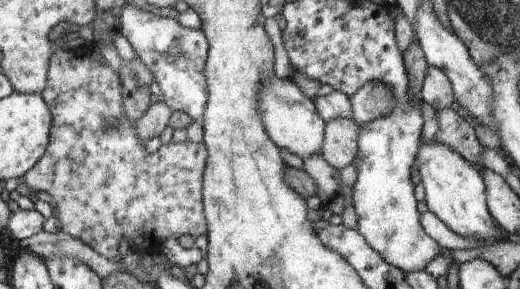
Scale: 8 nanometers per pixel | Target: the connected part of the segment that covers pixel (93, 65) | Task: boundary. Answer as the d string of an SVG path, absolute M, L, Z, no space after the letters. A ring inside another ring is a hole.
M86 44L79 48L74 48L70 50L64 50L61 46L59 46L58 50L52 57L52 63L49 63L49 75L48 75L48 85L45 86L45 89L42 91L41 97L43 99L49 99L49 103L53 103L53 111L57 111L57 131L53 131L53 147L49 147L49 155L43 155L39 162L36 163L35 166L32 167L31 170L25 174L25 185L32 190L35 191L44 191L52 195L55 202L54 205L58 206L61 210L59 211L58 219L61 222L61 230L66 234L69 234L71 237L80 239L84 244L87 244L92 250L95 250L101 257L105 259L113 260L113 257L117 257L117 253L119 253L119 243L121 243L121 239L123 237L127 237L129 245L139 245L137 241L141 241L141 233L145 235L145 223L147 223L147 233L151 235L151 237L155 237L155 239L159 239L159 241L167 241L169 237L173 237L173 239L178 239L181 235L191 235L193 237L199 237L199 235L207 235L208 227L204 214L204 205L202 200L202 185L203 185L203 171L205 171L205 163L207 163L207 147L205 147L205 143L195 143L189 141L188 139L175 143L172 140L167 143L161 143L159 149L154 153L147 153L145 151L145 147L143 146L143 141L139 138L136 133L136 122L133 119L129 119L127 115L123 115L123 109L121 109L121 86L123 85L121 81L119 81L119 73L115 71L111 66L109 66L105 61L103 63L99 62L99 59L93 59L91 57L91 53L93 51L93 45Z

